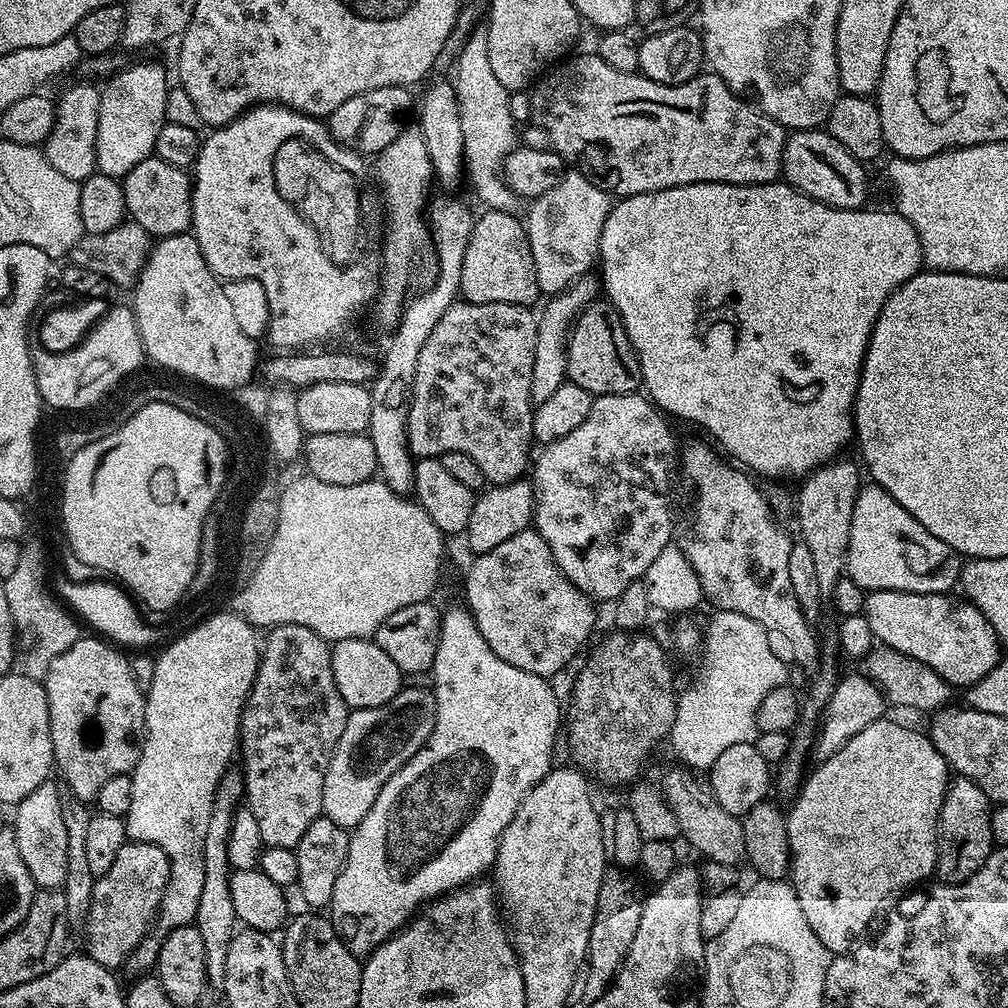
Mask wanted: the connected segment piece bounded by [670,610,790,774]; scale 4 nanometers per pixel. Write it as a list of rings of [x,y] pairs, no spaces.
[[[737,612],[711,613],[708,628],[703,629],[704,665],[700,677],[679,693],[670,733],[672,752],[683,767],[707,773],[714,761],[730,746],[755,744],[758,735],[758,705],[770,690],[788,684],[789,665],[776,657],[769,633],[754,618]]]

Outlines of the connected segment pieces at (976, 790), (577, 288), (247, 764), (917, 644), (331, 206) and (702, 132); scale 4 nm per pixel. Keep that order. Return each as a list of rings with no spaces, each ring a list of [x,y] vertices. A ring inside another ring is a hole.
[[[956,776],[949,783],[948,793],[942,802],[940,821],[936,827],[936,871],[935,875],[945,884],[961,884],[966,882],[986,862],[986,858],[994,851],[990,834],[990,818],[994,805],[987,794],[974,782],[964,776]]]
[[[595,275],[580,276],[566,290],[549,295],[543,301],[544,313],[539,313],[534,338],[534,366],[530,382],[530,398],[533,405],[546,402],[558,386],[568,380],[568,334],[576,319],[598,296],[598,280]]]
[[[278,624],[265,636],[260,665],[248,692],[248,701],[244,703],[244,713],[240,715],[238,756],[244,759],[242,775],[246,807],[258,821],[262,842],[265,846],[295,849],[310,822],[323,813],[322,782],[326,782],[326,770],[338,746],[338,738],[342,738],[342,730],[346,730],[350,709],[334,682],[329,641],[306,626],[293,624]]]
[[[878,590],[869,592],[864,598],[863,615],[870,622],[870,630],[875,634],[877,641],[886,647],[900,650],[902,654],[908,654],[916,658],[918,662],[924,662],[926,666],[936,671],[946,683],[957,689],[967,690],[976,684],[1002,659],[1000,639],[994,634],[990,622],[967,599],[951,600],[948,594],[931,592],[930,594],[918,594],[917,592],[895,592],[894,590]]]
[[[303,138],[287,140],[282,142],[282,146],[278,146],[272,163],[272,173],[276,179],[276,189],[285,202],[291,204],[319,229],[331,255],[337,261],[347,261],[347,256],[356,244],[356,235],[360,232],[360,192],[356,189],[357,177],[325,158]]]
[[[595,54],[575,56],[557,63],[551,71],[541,75],[535,81],[530,92],[532,120],[538,126],[542,126],[546,130],[546,134],[550,134],[552,151],[563,156],[569,165],[575,166],[583,172],[603,192],[616,198],[623,198],[634,194],[666,190],[667,188],[681,188],[687,184],[771,184],[781,179],[780,167],[782,166],[786,130],[777,120],[771,120],[766,114],[759,112],[757,108],[753,108],[747,100],[741,100],[739,96],[735,96],[730,90],[730,86],[726,86],[726,82],[722,82],[722,78],[718,78],[715,74],[701,74],[684,84],[659,84],[635,72],[614,70],[614,66],[602,62],[602,58]]]

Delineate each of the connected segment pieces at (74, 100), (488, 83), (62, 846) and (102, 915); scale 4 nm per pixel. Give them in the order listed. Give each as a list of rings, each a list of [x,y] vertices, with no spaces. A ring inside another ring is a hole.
[[[76,84],[64,92],[64,97],[56,104],[54,130],[42,145],[44,157],[66,178],[83,182],[97,171],[96,143],[98,142],[98,112],[100,106],[99,87],[92,84]]]
[[[487,23],[476,25],[471,32],[457,58],[455,72],[454,83],[459,99],[464,163],[468,180],[471,180],[477,196],[487,209],[513,213],[520,200],[503,180],[503,165],[505,158],[517,145],[518,130],[516,121],[510,117],[511,93],[508,88],[502,86],[490,67]]]
[[[52,782],[30,790],[30,794],[15,805],[16,817],[10,821],[18,842],[18,854],[22,854],[22,862],[26,862],[26,870],[30,870],[30,878],[34,878],[40,890],[59,889],[66,878],[66,825],[62,819],[60,794],[61,789],[55,788]]]
[[[129,842],[118,850],[114,866],[110,866],[106,874],[96,877],[92,891],[86,921],[86,952],[94,958],[94,962],[113,970],[123,969],[127,965],[128,955],[144,941],[153,927],[169,878],[170,862],[158,846]]]

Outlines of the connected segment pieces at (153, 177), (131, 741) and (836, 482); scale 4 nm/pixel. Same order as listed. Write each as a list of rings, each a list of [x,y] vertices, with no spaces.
[[[154,154],[147,156],[134,170],[123,177],[124,197],[128,207],[128,216],[148,231],[153,238],[165,236],[183,236],[192,226],[192,180],[189,173],[178,166],[170,166],[170,162],[162,162]]]
[[[85,635],[66,654],[58,654],[48,663],[48,673],[42,681],[50,706],[50,738],[55,771],[65,780],[67,791],[85,802],[95,801],[98,790],[115,776],[127,776],[135,768],[144,749],[146,726],[146,696],[134,682],[129,657],[107,639]]]
[[[837,458],[829,460],[827,464],[823,464],[821,468],[816,468],[813,472],[809,472],[803,477],[800,493],[796,496],[796,524],[800,527],[800,536],[804,539],[804,544],[808,547],[808,556],[812,559],[812,572],[816,575],[816,588],[824,595],[824,598],[831,597],[834,586],[838,586],[838,582],[842,579],[842,573],[845,571],[848,562],[848,543],[850,542],[850,518],[854,518],[854,502],[858,498],[862,487],[862,479],[860,480],[860,472],[862,476],[862,468],[859,463],[856,464],[852,460],[844,460],[845,458]]]

